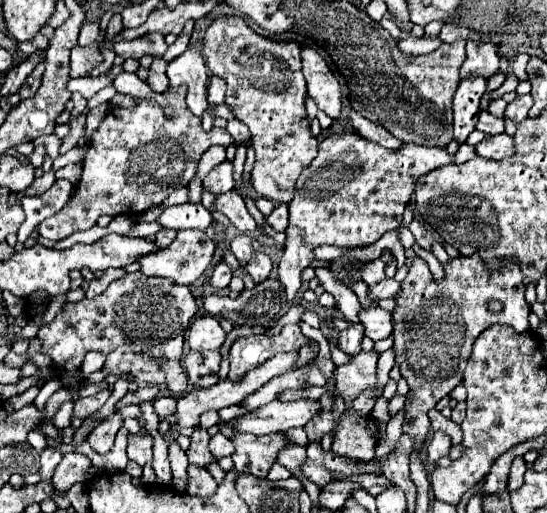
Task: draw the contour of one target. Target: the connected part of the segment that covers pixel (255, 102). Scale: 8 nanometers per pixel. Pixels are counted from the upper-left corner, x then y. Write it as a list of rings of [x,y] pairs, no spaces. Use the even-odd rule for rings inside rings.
[[[238,16],[216,18],[202,44],[201,52],[210,72],[226,82],[225,103],[234,112],[234,118],[244,122],[252,134],[256,152],[252,186],[256,194],[276,204],[288,204],[300,172],[318,154],[318,140],[310,134],[304,106],[306,82],[300,68],[300,46],[264,38]]]

